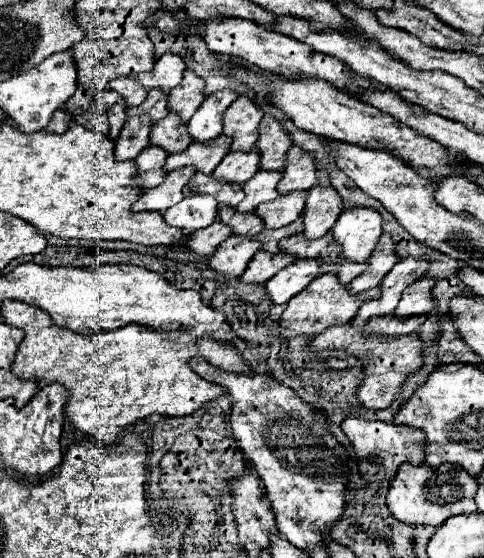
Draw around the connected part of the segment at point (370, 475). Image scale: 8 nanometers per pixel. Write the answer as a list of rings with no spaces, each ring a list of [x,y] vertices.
[[[347,417],[341,423],[341,429],[353,443],[357,459],[359,459],[359,471],[367,481],[383,481],[383,479],[391,481],[403,463],[419,465],[425,461],[427,439],[421,429],[399,427],[399,425],[383,423],[383,421],[365,421],[357,417]]]

